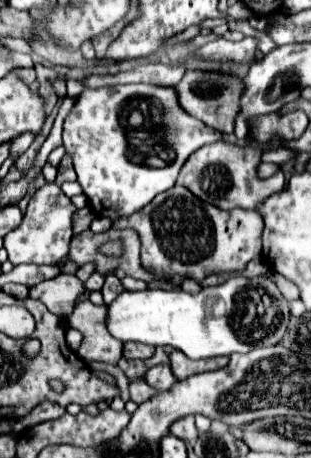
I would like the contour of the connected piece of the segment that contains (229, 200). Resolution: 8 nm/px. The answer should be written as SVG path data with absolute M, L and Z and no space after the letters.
M218 141L212 145L204 145L196 153L190 155L186 165L180 171L178 183L188 187L198 199L212 203L224 211L242 207L242 209L258 209L258 205L270 197L272 193L278 193L284 189L284 173L278 169L268 179L258 179L256 167L260 163L260 149L254 147L238 147L228 141Z

